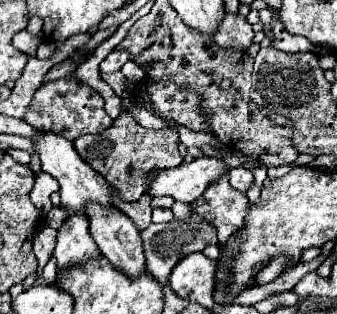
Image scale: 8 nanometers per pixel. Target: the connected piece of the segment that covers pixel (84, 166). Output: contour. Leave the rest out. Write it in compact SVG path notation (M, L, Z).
M42 131L40 137L32 139L34 143L34 151L40 157L40 167L44 173L52 175L58 185L60 185L60 197L62 197L62 205L66 207L74 207L76 211L84 213L84 203L86 199L98 199L98 203L108 203L110 205L110 187L106 181L102 181L102 175L98 175L94 169L90 169L90 165L86 161L82 161L82 157L76 153L72 141L62 139L60 135L52 133L52 131Z

